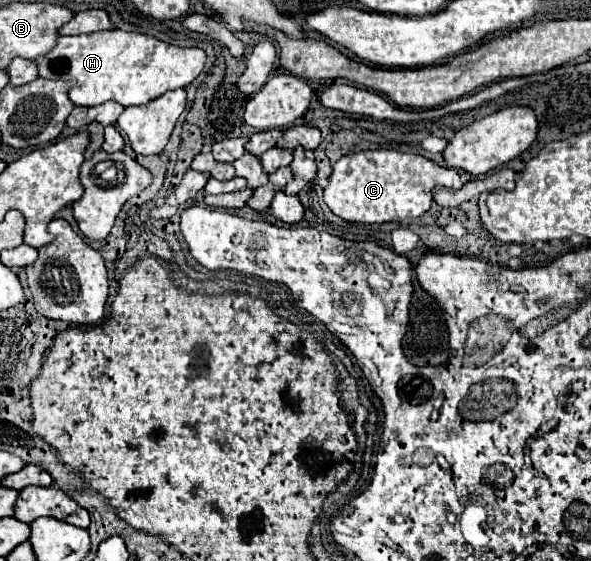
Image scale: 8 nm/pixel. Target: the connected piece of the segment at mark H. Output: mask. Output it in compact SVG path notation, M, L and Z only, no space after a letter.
M104 30L80 36L60 36L58 44L44 56L36 60L40 76L52 80L70 80L74 86L70 88L70 100L76 106L96 106L106 100L116 100L122 106L138 106L146 104L152 98L176 88L186 88L194 82L206 64L206 52L202 48L180 48L174 44L166 44L154 36L140 32L124 32L124 30Z

